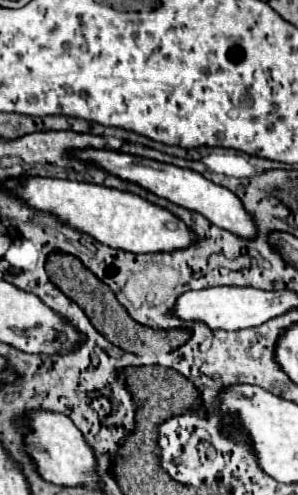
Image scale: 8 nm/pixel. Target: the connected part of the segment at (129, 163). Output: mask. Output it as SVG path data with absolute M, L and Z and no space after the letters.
M73 149L71 157L79 159L79 161L87 161L87 165L99 165L99 169L107 169L107 173L117 175L119 179L127 179L127 181L155 193L157 197L163 197L179 207L197 211L203 217L207 217L213 225L227 229L239 237L249 239L255 235L255 225L253 225L251 217L245 213L243 203L229 189L211 183L209 179L205 179L203 175L199 175L195 171L181 169L181 167L175 167L169 163L159 163L159 161L145 159L145 157L135 157L129 153L121 153L121 151L107 151L107 149Z

